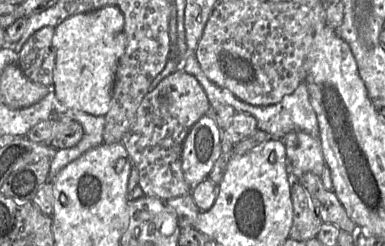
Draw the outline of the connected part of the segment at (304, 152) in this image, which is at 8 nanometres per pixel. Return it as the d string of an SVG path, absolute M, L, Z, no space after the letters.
M293 131L281 140L286 148L290 186L306 172L321 175L326 164L318 137L301 131Z

